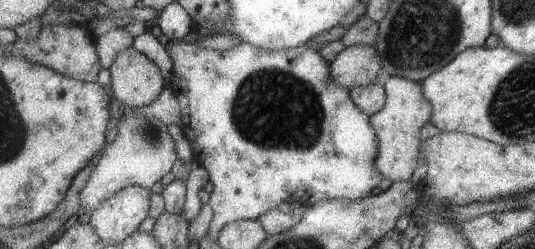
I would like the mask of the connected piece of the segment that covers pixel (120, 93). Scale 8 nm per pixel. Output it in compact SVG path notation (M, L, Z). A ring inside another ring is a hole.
M133 46L119 52L109 70L113 74L112 95L127 108L153 102L165 88L159 65Z

